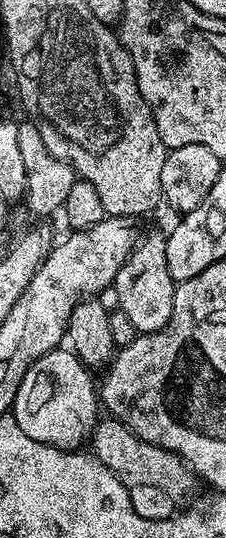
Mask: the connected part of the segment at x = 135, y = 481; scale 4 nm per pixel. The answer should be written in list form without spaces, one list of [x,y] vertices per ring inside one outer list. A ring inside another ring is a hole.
[[[111,416],[105,419],[105,422],[103,419],[96,423],[90,439],[90,450],[103,466],[118,475],[125,486],[138,488],[142,483],[149,482],[152,486],[160,486],[160,490],[167,494],[180,494],[185,498],[184,490],[194,489],[193,471],[179,454],[173,454],[171,450],[164,450],[161,446],[142,440],[129,430],[121,419]]]

